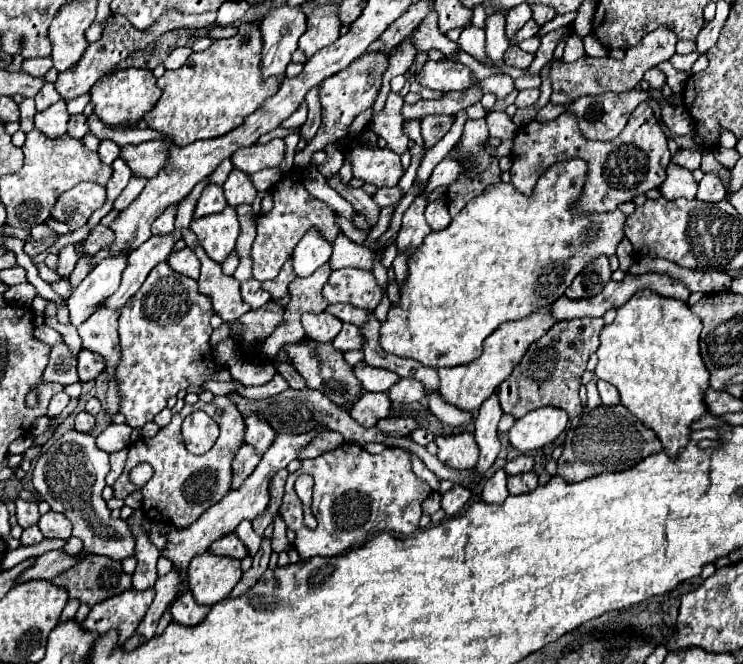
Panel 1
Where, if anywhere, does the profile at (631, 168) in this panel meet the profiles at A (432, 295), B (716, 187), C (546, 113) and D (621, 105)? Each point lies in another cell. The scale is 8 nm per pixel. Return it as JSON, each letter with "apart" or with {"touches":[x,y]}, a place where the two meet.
{"A":{"touches":[581,192]},"B":"apart","C":{"touches":[550,120]},"D":{"touches":[600,139]}}

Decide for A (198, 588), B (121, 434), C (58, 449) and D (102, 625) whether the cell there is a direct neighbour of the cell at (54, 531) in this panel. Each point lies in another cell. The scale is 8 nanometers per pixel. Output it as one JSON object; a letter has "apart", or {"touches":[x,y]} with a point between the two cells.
{"A":"apart","B":"apart","C":{"touches":[67,518]},"D":"apart"}

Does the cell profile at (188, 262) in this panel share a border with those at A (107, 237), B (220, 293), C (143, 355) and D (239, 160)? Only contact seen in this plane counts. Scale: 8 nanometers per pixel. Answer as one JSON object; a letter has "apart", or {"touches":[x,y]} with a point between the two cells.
{"A":"apart","B":{"touches":[197,259]},"C":{"touches":[180,273]},"D":"apart"}

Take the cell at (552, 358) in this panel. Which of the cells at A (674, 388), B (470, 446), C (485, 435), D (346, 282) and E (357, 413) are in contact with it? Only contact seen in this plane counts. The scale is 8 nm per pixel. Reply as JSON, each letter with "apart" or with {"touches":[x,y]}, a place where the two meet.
{"A":{"touches":[598,339]},"B":"apart","C":{"touches":[499,401]},"D":"apart","E":"apart"}

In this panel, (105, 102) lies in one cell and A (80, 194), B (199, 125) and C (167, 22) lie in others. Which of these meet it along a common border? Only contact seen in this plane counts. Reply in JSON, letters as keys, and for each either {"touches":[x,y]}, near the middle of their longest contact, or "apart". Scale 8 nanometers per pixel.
{"A":"apart","B":{"touches":[156,101]},"C":{"touches":[100,77]}}

